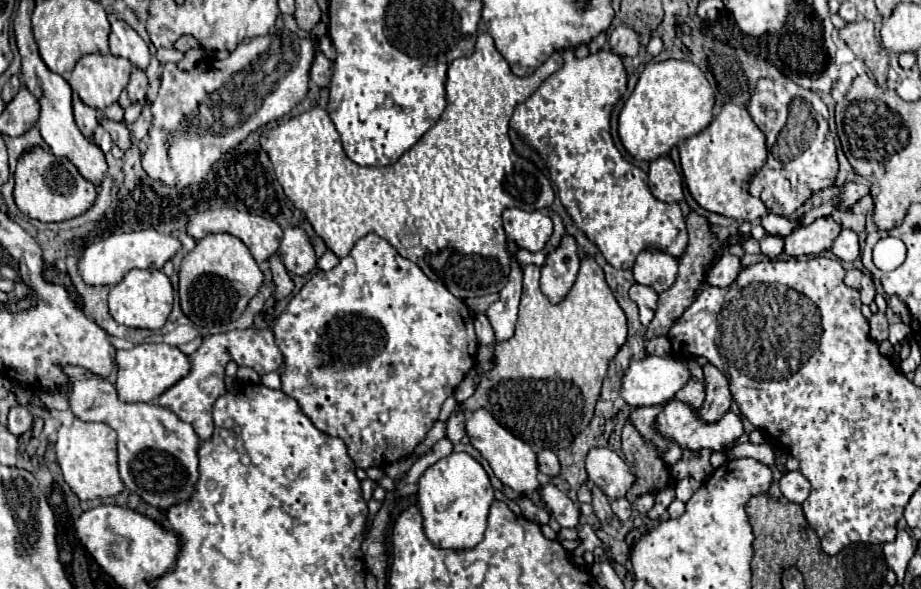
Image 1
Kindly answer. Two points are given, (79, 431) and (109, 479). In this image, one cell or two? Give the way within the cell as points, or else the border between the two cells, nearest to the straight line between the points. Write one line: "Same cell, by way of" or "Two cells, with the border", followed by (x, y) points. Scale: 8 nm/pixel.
Same cell, by way of (107, 473)

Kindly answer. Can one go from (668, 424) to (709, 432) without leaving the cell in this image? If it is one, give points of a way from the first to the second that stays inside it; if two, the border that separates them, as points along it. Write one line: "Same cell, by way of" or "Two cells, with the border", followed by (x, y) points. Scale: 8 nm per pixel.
Same cell, by way of (687, 439)

